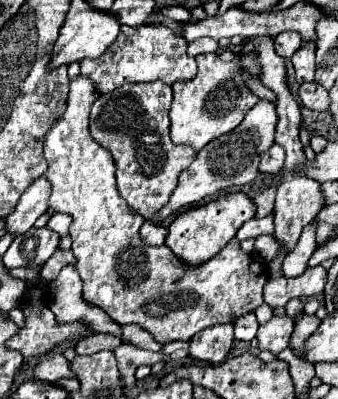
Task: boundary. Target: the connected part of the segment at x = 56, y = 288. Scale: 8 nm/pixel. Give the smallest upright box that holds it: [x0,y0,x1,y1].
[51,265,121,337]

